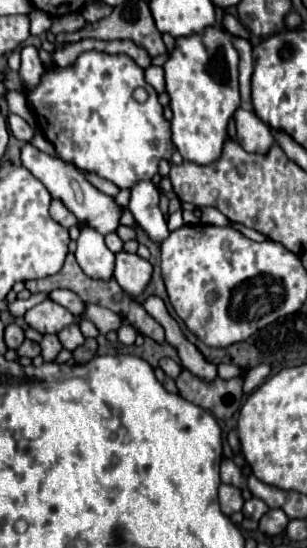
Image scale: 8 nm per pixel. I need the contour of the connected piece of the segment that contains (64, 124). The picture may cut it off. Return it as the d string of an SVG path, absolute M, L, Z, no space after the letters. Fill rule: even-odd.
M89 51L83 53L73 67L51 67L49 71L45 71L41 85L27 95L27 103L31 111L37 113L43 135L55 145L57 155L63 161L75 165L77 169L95 171L103 179L113 181L119 189L129 189L137 181L153 179L159 159L171 157L173 143L169 135L169 123L163 119L163 107L157 101L157 93L151 85L145 83L143 69L125 55L105 55ZM137 87L143 87L149 93L147 101L135 101L133 91Z

